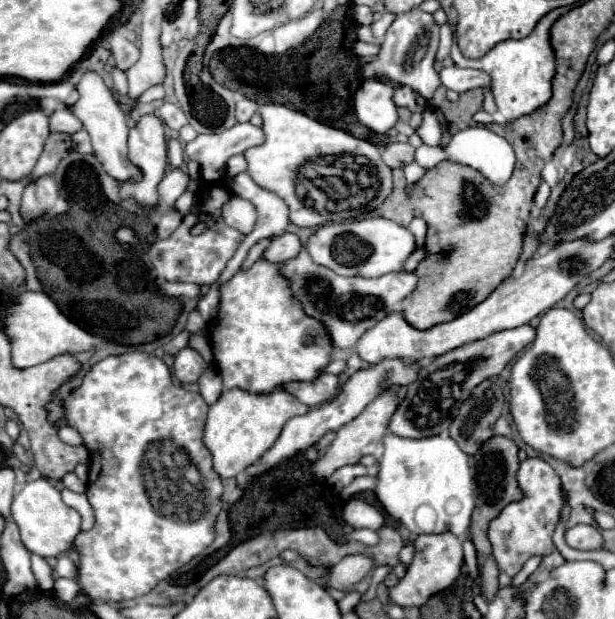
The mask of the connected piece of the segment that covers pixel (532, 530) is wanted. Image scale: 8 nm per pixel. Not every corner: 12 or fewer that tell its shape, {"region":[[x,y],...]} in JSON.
{"region":[[539,456],[521,462],[525,498],[489,526],[501,572],[555,550],[559,476]]}

